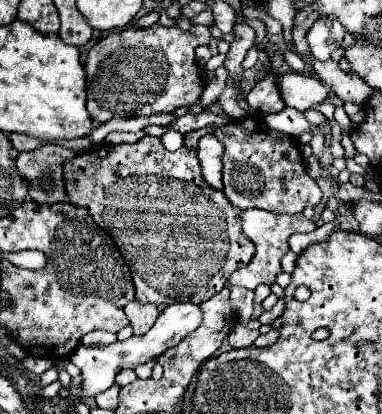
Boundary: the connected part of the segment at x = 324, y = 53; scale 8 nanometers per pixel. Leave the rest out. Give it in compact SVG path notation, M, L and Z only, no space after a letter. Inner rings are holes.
M324 17L324 19L318 19L306 39L308 39L308 45L310 45L310 53L314 55L314 59L320 59L320 61L328 61L332 51L336 51L338 45L342 45L342 35L344 35L344 27L336 21L336 17Z

